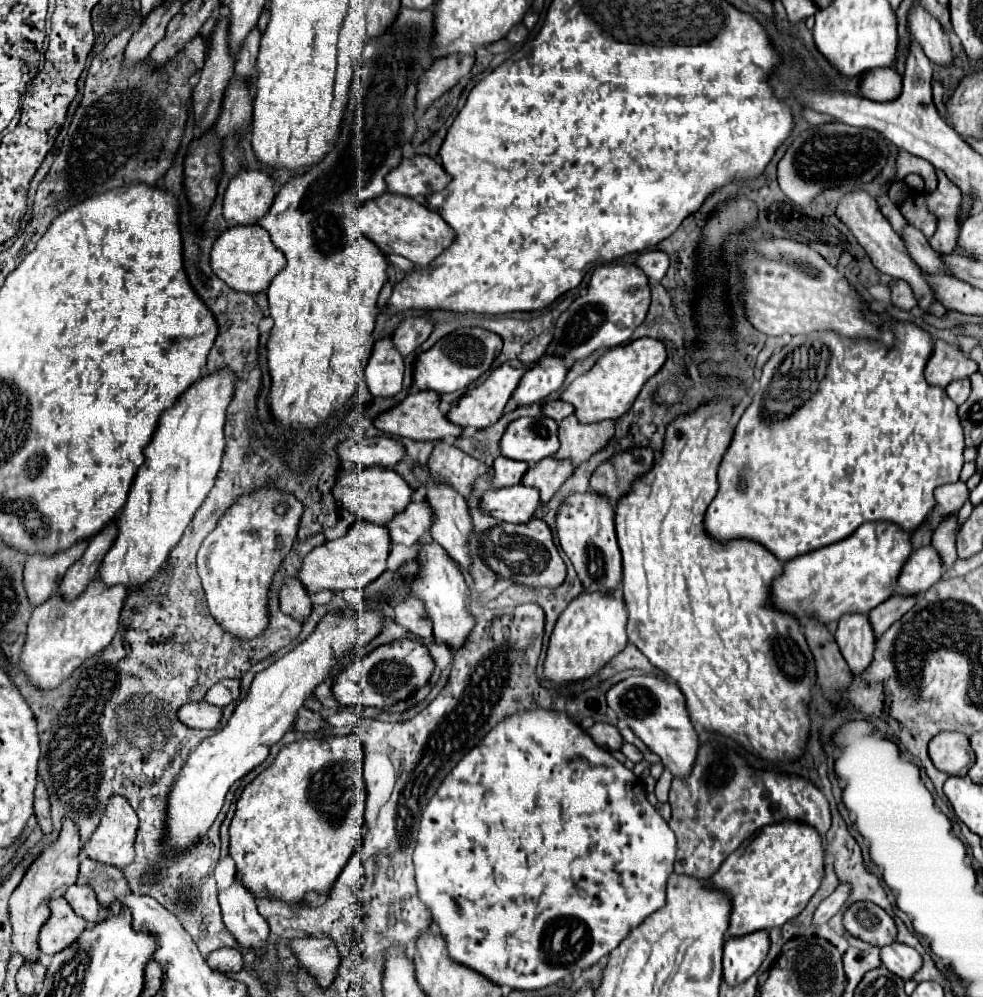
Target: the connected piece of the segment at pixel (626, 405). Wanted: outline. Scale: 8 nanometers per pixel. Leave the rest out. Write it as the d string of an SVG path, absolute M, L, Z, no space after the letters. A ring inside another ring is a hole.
M639 338L629 344L611 348L595 362L591 370L575 378L565 388L565 392L561 394L561 400L575 406L575 416L581 424L601 422L609 418L615 420L631 408L631 402L635 402L643 384L661 370L665 358L667 358L665 346L655 338Z

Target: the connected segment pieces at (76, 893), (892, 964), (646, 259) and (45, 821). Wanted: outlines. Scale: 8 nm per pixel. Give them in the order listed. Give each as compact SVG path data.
M73 884L65 892L65 900L71 904L75 914L85 918L89 924L97 922L97 914L99 914L101 906L99 906L99 900L97 900L97 896L95 896L91 886L77 886L77 884Z
M893 942L885 948L881 948L881 962L903 980L913 978L919 972L919 968L923 966L921 954L899 942Z
M651 250L643 252L637 260L637 266L651 278L651 280L661 280L669 268L669 256L661 250Z
M39 778L37 788L35 788L35 802L33 802L33 810L35 810L35 816L37 816L37 822L39 822L41 830L43 830L45 834L47 834L47 832L51 832L51 818L49 818L49 796L47 796L47 790L45 790L45 784L41 782L41 778Z

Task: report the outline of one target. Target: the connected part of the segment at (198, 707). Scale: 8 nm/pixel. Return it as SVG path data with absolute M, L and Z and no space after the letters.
M191 702L179 708L177 718L189 728L217 728L221 720L221 708L207 702Z

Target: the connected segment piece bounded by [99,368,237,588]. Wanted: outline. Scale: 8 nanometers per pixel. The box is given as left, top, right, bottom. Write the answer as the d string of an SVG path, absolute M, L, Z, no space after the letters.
M219 368L213 374L207 374L199 378L195 384L191 384L187 392L179 400L175 400L171 408L163 410L163 414L159 416L157 430L149 446L143 450L145 462L131 484L131 492L127 496L123 510L117 514L119 534L99 568L99 578L105 584L111 586L125 584L131 588L141 588L145 580L149 580L159 572L159 568L167 560L167 554L173 550L173 546L177 546L179 536L183 536L183 530L189 526L195 510L203 504L205 494L213 488L213 482L217 478L225 448L225 436L223 436L225 412L229 402L233 400L235 384L237 384L235 374L227 368Z

